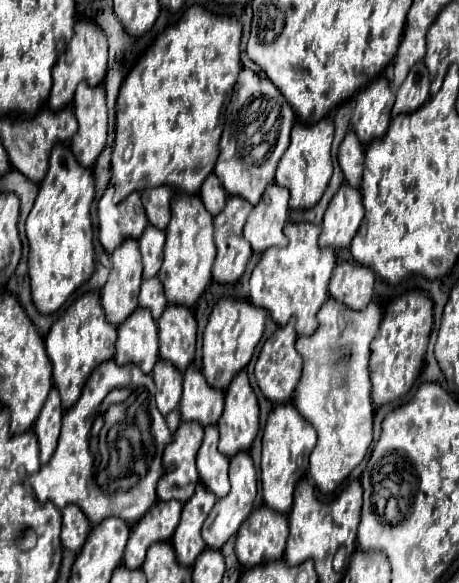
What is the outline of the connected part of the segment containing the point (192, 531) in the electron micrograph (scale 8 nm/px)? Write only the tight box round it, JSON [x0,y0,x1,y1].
[172,483,216,567]

